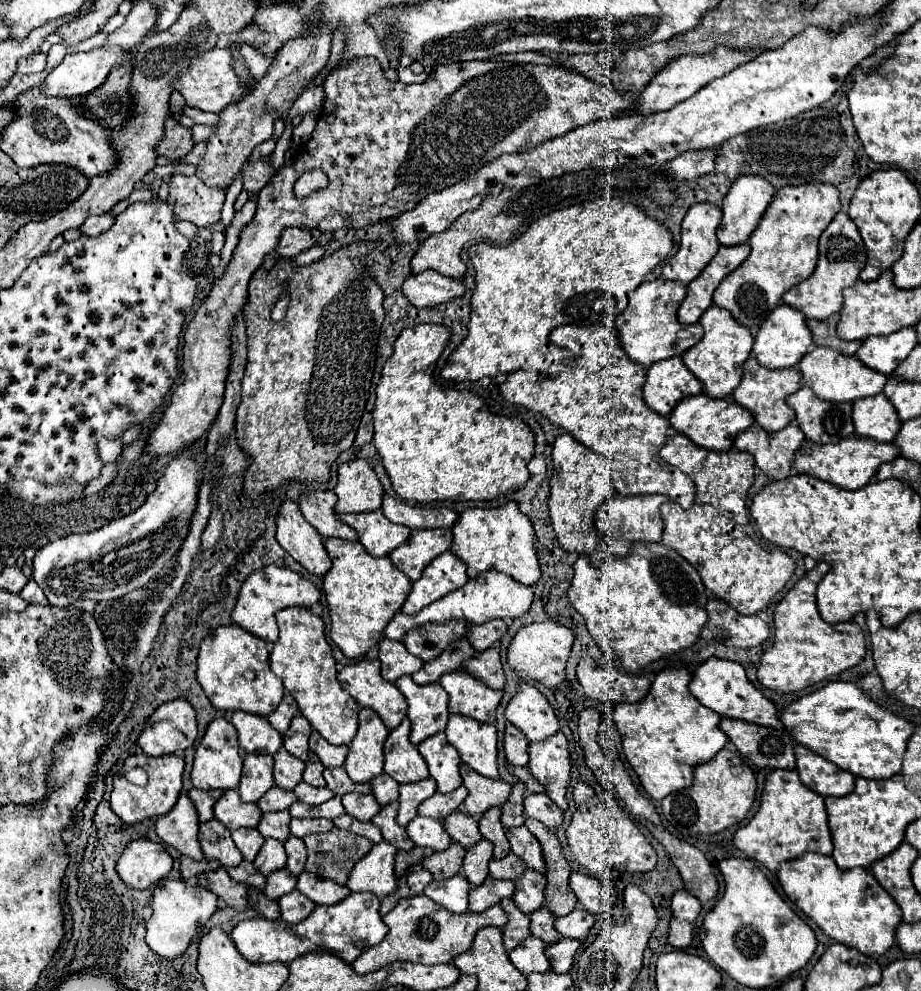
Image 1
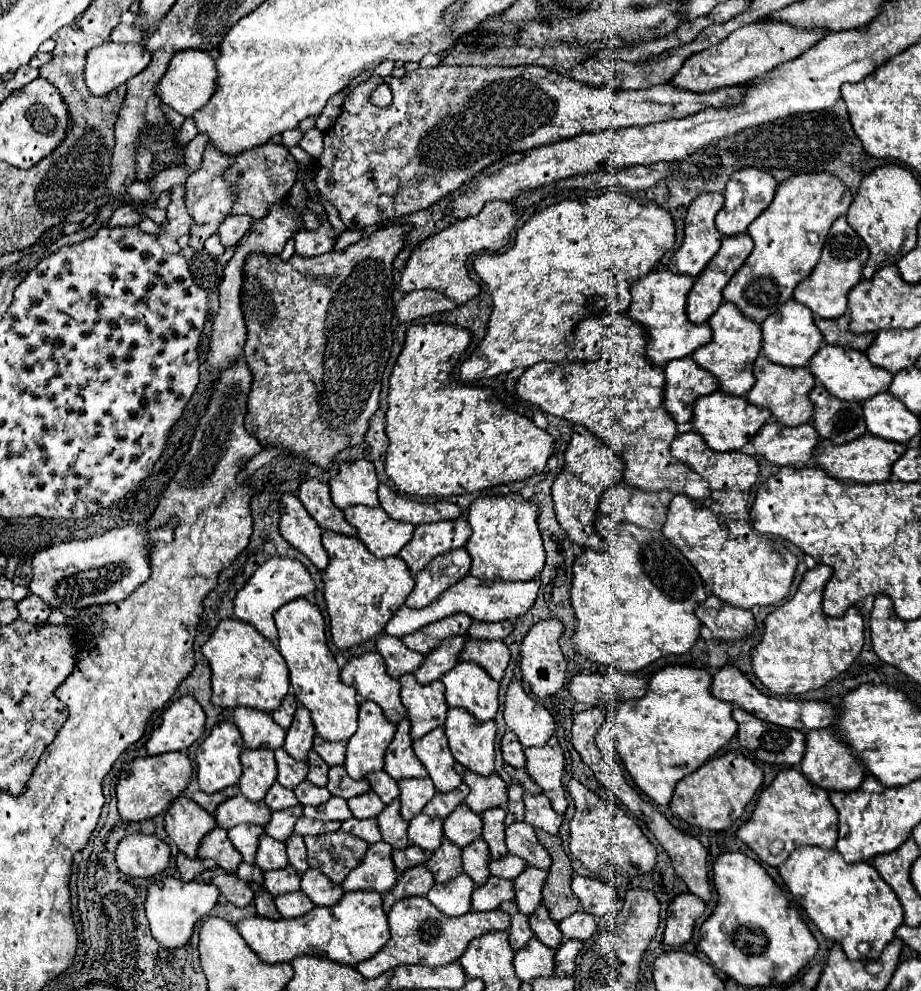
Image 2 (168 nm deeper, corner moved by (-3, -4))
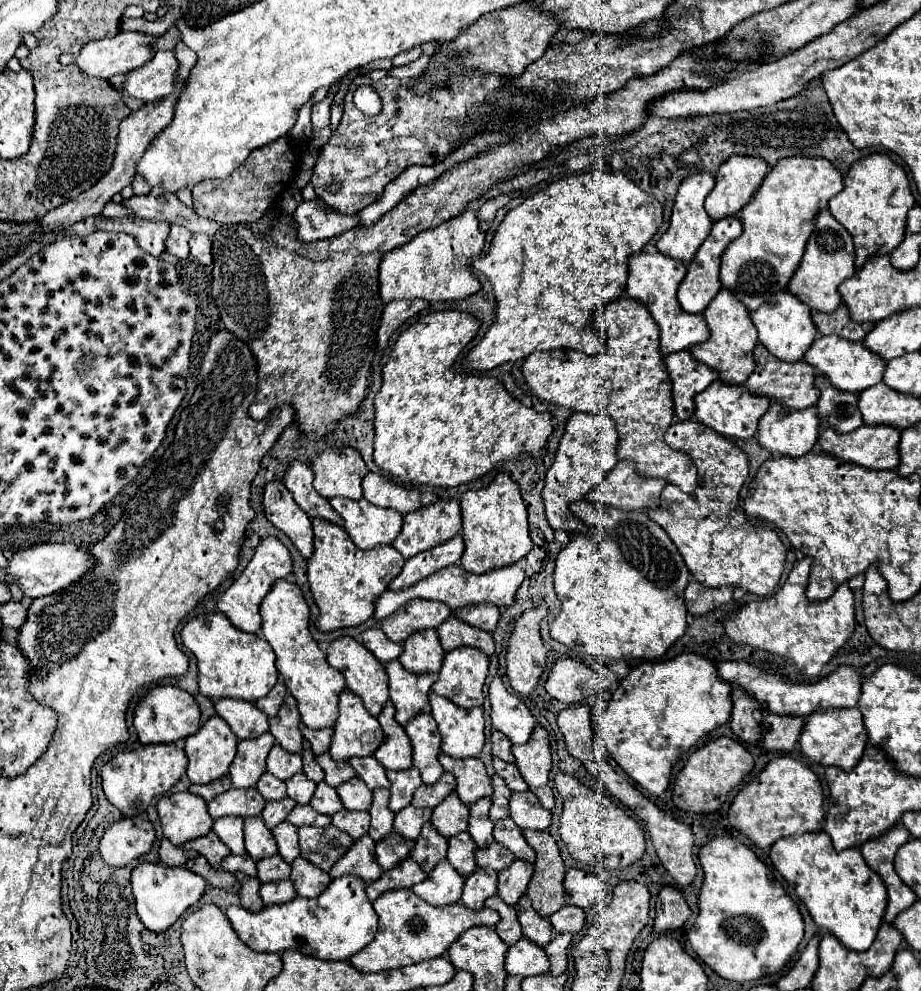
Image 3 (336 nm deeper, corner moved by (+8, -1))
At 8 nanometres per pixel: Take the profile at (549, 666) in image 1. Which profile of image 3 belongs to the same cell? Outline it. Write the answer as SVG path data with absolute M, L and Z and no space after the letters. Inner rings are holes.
M544 606L532 608L524 612L516 624L514 632L508 642L508 654L506 654L506 674L510 680L510 686L514 692L528 696L544 666L546 666L546 648L540 638L540 620L548 614Z

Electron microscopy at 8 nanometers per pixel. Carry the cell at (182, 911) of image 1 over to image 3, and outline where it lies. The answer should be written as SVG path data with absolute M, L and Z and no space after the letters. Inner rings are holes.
M142 862L132 870L132 892L136 900L136 912L142 924L148 930L164 932L168 930L190 904L198 902L206 890L206 882L202 876L194 874L184 866L164 866L164 864L150 864Z

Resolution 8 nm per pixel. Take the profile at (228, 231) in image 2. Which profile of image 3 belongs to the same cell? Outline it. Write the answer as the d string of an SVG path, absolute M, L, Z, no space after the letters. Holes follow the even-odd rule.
M154 186L146 196L132 196L130 200L124 200L124 206L128 206L134 216L140 216L144 220L164 220L168 224L180 224L192 232L204 232L208 236L214 236L222 228L216 222L196 216L192 208L182 204L176 194L164 190L162 186Z

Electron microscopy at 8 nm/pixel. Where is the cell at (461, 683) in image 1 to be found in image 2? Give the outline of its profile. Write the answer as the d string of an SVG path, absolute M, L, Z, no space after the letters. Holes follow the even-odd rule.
M457 663L443 675L445 699L449 707L461 707L479 721L495 719L499 709L499 683L475 663Z

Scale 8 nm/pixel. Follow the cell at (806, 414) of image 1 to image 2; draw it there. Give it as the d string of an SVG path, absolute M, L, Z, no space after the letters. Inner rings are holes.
M819 385L813 387L809 399L813 403L811 423L819 437L841 445L867 433L861 403L839 403L839 399L831 399L825 387Z

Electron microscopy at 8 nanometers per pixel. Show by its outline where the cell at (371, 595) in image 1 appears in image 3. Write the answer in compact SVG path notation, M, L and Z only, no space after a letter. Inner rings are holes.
M322 518L312 520L314 528L314 554L308 558L308 582L314 602L318 606L316 628L332 632L338 628L358 626L374 614L378 596L388 588L390 580L400 574L404 558L392 546L360 550L350 540L344 528Z

